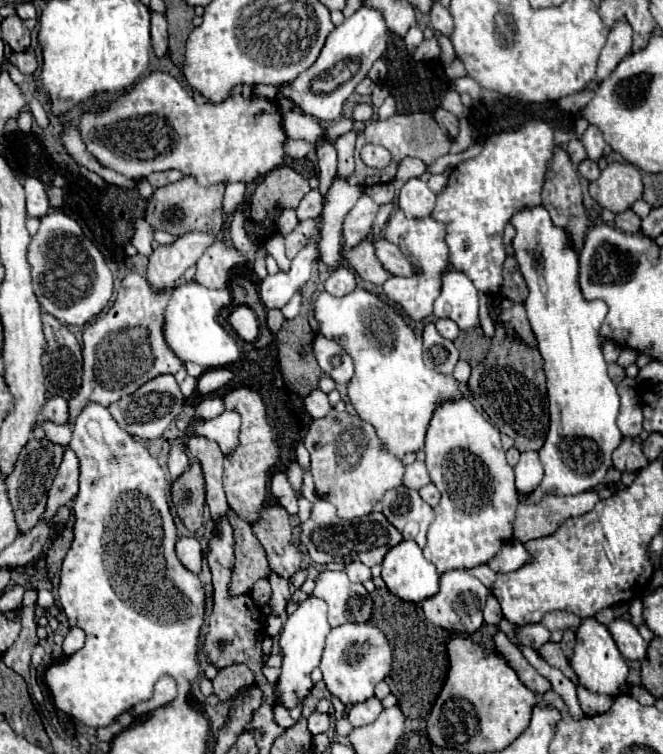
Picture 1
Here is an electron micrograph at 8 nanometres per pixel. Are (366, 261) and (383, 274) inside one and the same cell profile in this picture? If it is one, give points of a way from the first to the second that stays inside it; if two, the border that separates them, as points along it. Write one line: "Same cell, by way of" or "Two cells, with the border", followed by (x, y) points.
Same cell, by way of (375, 268)

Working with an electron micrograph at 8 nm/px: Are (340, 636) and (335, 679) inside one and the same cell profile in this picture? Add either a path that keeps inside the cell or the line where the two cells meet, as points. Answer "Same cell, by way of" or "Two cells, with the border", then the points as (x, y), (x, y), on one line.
Same cell, by way of (334, 658)

